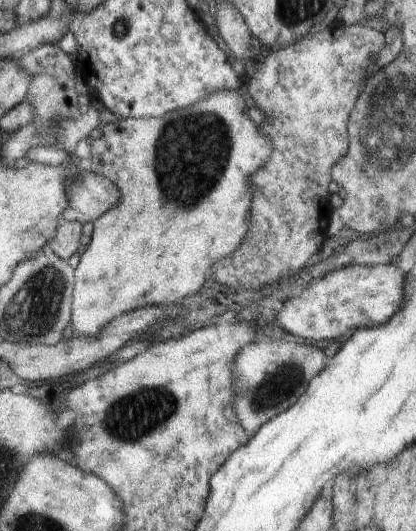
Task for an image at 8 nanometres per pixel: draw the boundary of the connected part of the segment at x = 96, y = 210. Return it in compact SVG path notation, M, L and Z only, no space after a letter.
M89 169L82 170L82 175L68 185L68 209L60 220L78 221L82 225L93 223L100 215L114 209L118 201L120 191L112 181Z

